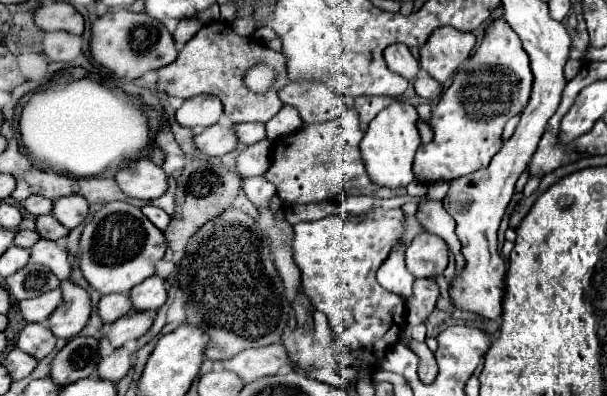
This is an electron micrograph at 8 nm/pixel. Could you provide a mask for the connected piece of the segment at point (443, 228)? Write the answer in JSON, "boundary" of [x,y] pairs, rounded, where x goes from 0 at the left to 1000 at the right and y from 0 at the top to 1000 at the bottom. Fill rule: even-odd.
{"boundary":[[[695,508],[689,513],[689,533],[685,533],[685,553],[692,558],[695,573],[702,573],[702,583],[712,583],[718,593],[725,593],[738,619],[741,634],[748,639],[751,654],[751,694],[764,679],[764,644],[761,644],[761,619],[748,588],[751,563],[748,553],[735,538],[735,528],[728,523],[728,508]]]}

